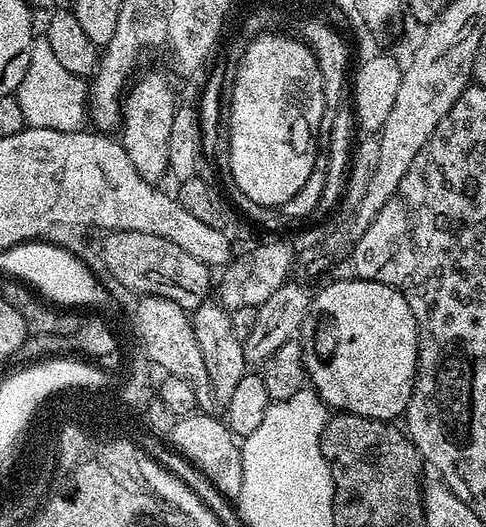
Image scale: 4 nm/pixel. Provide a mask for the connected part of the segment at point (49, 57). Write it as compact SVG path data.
M45 38L35 39L28 58L28 70L16 93L25 123L31 128L81 132L88 124L88 84L85 79L72 74L56 59L52 46Z

